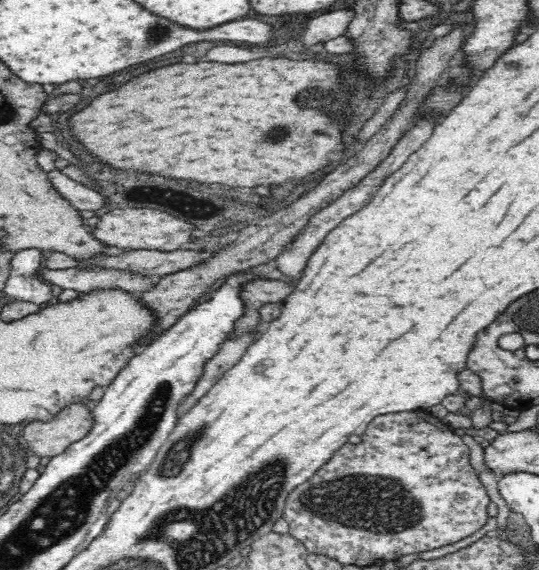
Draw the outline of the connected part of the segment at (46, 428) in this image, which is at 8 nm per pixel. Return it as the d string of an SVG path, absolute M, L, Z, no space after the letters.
M78 402L70 405L70 407L64 407L64 410L60 411L54 419L46 421L46 423L34 421L30 425L26 425L22 435L26 439L28 454L33 454L40 458L54 458L56 455L63 453L71 444L88 435L94 423L95 420L91 410L88 409L88 405Z

